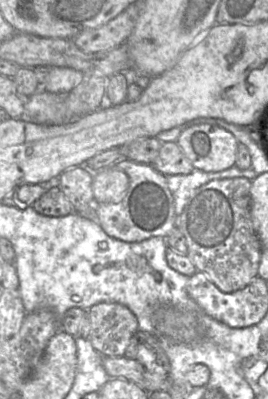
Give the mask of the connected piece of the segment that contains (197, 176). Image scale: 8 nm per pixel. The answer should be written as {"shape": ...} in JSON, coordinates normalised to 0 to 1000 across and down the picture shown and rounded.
{"shape":[[[728,424],[698,439],[634,439],[619,441],[627,471],[649,501],[653,534],[668,541],[705,496],[746,469],[787,454],[877,446],[877,441],[847,439],[799,449],[799,439],[772,439],[772,431]]]}

